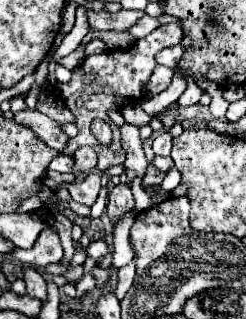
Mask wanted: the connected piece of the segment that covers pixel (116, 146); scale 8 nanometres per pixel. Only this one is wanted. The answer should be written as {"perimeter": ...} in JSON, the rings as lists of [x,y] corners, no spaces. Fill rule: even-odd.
{"perimeter":[[[168,24],[168,26],[160,26],[156,28],[152,34],[148,34],[146,38],[134,42],[132,52],[130,50],[106,50],[98,56],[88,56],[82,60],[82,64],[78,68],[72,70],[72,80],[68,84],[56,84],[56,94],[60,96],[60,100],[70,108],[70,112],[76,116],[76,126],[78,126],[78,136],[72,138],[68,142],[68,152],[66,154],[74,154],[76,148],[80,146],[92,146],[96,150],[98,157],[96,168],[98,170],[108,170],[116,164],[124,164],[125,154],[122,154],[122,144],[120,144],[120,128],[114,126],[108,120],[108,110],[118,110],[122,108],[126,102],[130,100],[140,100],[146,96],[146,84],[148,78],[156,66],[154,56],[156,52],[160,52],[166,46],[176,46],[182,40],[182,28],[178,24]],[[94,118],[100,118],[107,122],[112,129],[112,142],[110,146],[102,146],[90,132],[90,122]]]}

